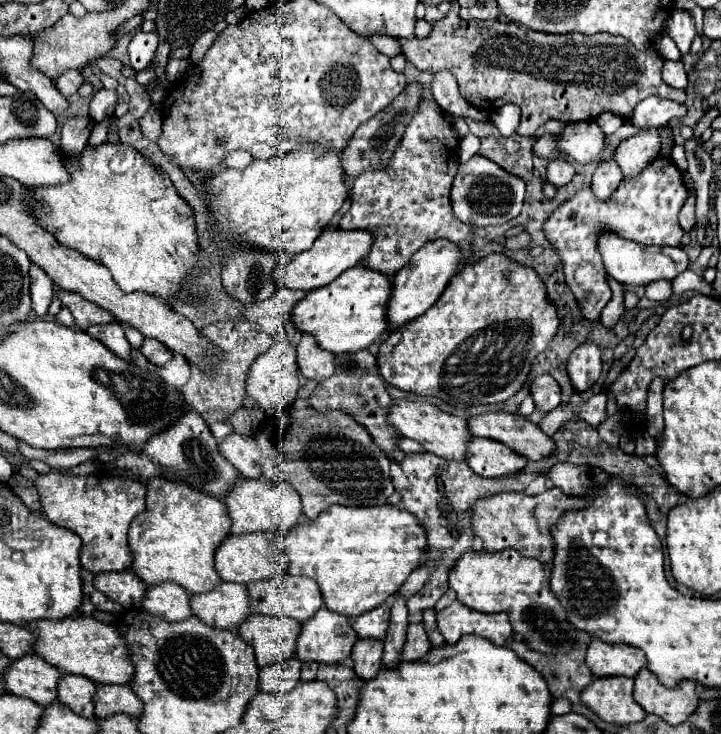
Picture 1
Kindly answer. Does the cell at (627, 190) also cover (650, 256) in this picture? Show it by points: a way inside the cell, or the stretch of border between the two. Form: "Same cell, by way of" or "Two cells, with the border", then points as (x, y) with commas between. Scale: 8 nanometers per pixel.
Two cells, with the border (607, 275), (602, 254), (598, 249), (598, 239), (605, 232), (615, 233), (624, 239), (640, 243), (640, 245), (655, 246)

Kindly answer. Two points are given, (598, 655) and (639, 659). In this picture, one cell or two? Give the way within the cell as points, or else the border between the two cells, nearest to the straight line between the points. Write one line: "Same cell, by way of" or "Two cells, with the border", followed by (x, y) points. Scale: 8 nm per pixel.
Same cell, by way of (599, 648), (608, 650)

